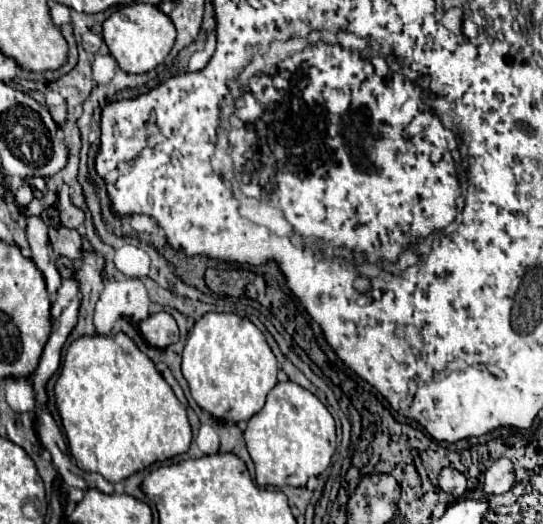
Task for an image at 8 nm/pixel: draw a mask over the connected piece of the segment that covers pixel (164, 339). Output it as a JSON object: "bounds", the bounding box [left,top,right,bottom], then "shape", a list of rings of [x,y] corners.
{"bounds":[139,311,179,349],"shape":[[[161,311],[161,313],[155,313],[151,317],[147,317],[145,321],[139,323],[139,331],[143,335],[143,339],[151,345],[151,347],[157,347],[157,349],[165,349],[173,343],[179,341],[179,329],[177,329],[177,323],[175,319]]]}

